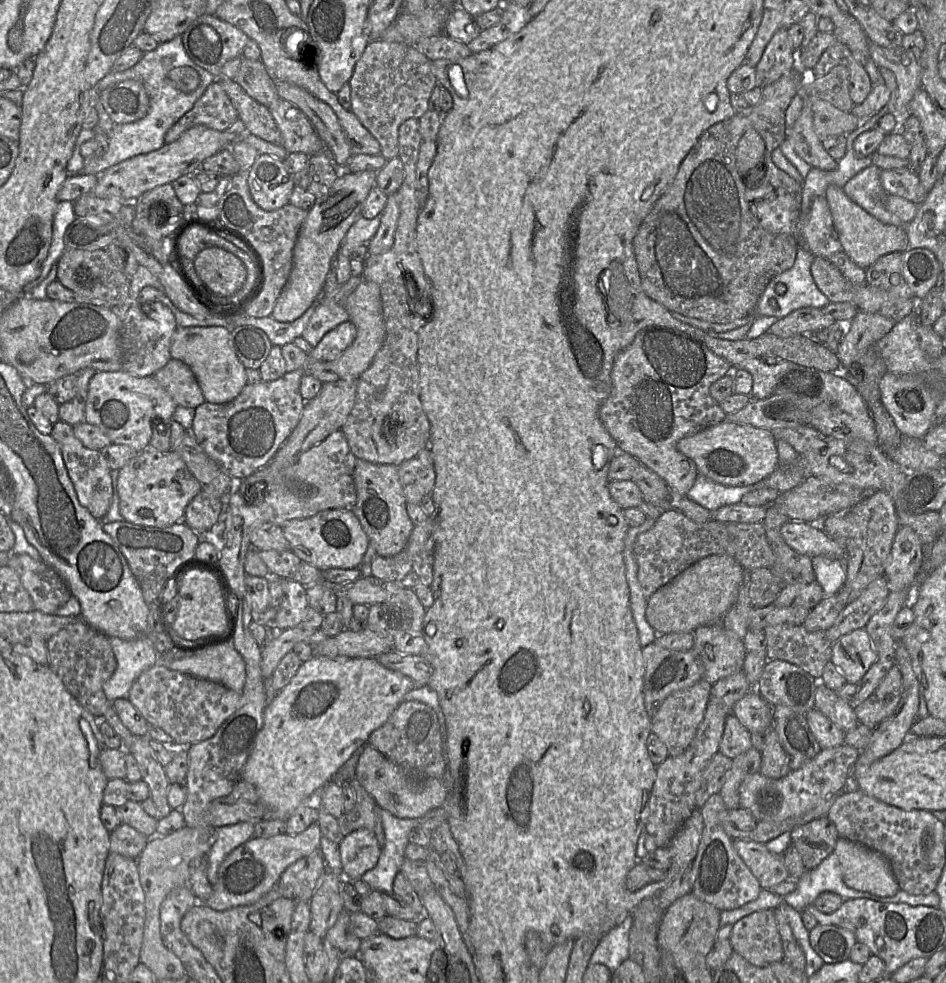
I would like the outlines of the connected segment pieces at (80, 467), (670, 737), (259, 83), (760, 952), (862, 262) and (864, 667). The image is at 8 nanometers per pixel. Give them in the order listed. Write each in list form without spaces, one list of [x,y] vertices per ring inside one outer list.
[[[59,420],[53,424],[50,434],[58,443],[68,475],[74,485],[79,503],[93,517],[102,520],[112,503],[111,468],[101,451],[87,448],[74,434],[73,426]]]
[[[701,678],[693,686],[669,695],[651,719],[651,732],[656,733],[666,745],[669,756],[682,754],[693,741],[697,728],[704,718],[712,685]]]
[[[241,57],[241,65],[234,80],[257,102],[269,108],[278,98],[275,81],[263,62]]]
[[[773,909],[755,911],[742,917],[733,924],[729,940],[733,952],[755,966],[764,967],[783,959],[783,945]]]
[[[830,185],[825,193],[833,224],[848,257],[859,267],[868,269],[879,258],[893,252],[908,250],[908,237],[904,228],[885,224],[853,202],[842,188]]]
[[[864,628],[845,634],[832,646],[831,662],[842,672],[847,683],[858,684],[876,659],[877,653],[868,632]]]

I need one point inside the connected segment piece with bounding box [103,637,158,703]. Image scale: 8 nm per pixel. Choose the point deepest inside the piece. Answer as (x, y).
(133, 657)

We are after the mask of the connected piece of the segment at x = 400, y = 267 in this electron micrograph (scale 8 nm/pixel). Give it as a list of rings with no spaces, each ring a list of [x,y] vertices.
[[[410,118],[406,120],[404,123],[401,124],[399,127],[399,135],[398,135],[398,142],[399,142],[399,155],[398,157],[401,159],[404,169],[405,169],[405,177],[403,183],[399,190],[397,191],[397,200],[399,203],[400,208],[400,215],[398,219],[397,228],[394,234],[394,241],[391,248],[384,252],[383,254],[379,255],[368,255],[366,260],[364,261],[364,272],[363,272],[363,279],[372,281],[376,283],[380,288],[380,295],[381,295],[381,304],[382,304],[382,314],[383,320],[385,324],[385,339],[382,344],[382,347],[375,355],[371,365],[367,370],[365,370],[357,379],[357,391],[356,391],[356,398],[355,403],[350,411],[345,423],[341,427],[341,431],[344,433],[345,438],[348,442],[348,445],[357,459],[363,459],[375,464],[390,464],[399,467],[404,461],[409,460],[411,458],[417,457],[419,452],[429,447],[430,444],[430,422],[429,419],[423,409],[423,405],[420,399],[420,389],[419,389],[419,369],[418,369],[418,361],[417,361],[417,354],[418,354],[418,339],[419,339],[419,330],[421,327],[425,325],[428,321],[428,314],[427,314],[427,306],[426,309],[421,309],[420,306],[420,290],[421,288],[421,274],[425,277],[425,272],[423,268],[423,264],[421,258],[418,253],[418,246],[417,246],[417,221],[418,215],[420,212],[420,204],[418,203],[417,196],[415,194],[415,180],[416,180],[416,166],[418,161],[419,149],[420,144],[422,142],[422,137],[419,132],[419,119]]]

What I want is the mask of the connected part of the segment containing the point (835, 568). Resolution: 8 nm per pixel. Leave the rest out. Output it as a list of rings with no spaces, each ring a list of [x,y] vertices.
[[[819,555],[812,558],[816,580],[823,589],[823,598],[838,593],[847,579],[846,559]]]

